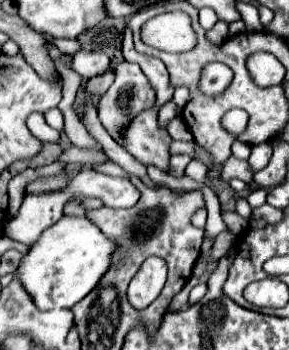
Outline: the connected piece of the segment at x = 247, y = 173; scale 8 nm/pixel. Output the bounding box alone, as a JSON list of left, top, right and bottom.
[222,157,254,183]

